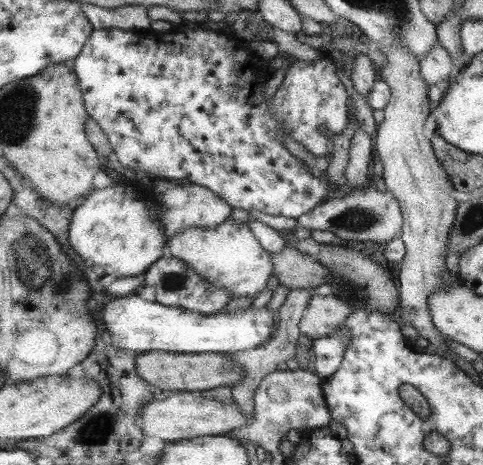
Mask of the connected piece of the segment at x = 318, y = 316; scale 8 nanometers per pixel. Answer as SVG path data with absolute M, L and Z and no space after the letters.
M313 295L297 324L308 339L318 339L331 333L351 314L353 307L335 295Z

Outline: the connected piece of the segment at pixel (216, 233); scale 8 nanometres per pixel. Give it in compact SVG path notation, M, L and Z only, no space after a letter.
M230 218L214 227L191 227L179 231L179 233L175 233L175 235L166 239L166 248L170 250L171 256L186 262L195 273L201 275L213 285L223 287L223 289L229 291L229 298L231 299L245 296L245 298L253 300L257 294L265 289L265 283L269 280L271 270L273 270L271 261L269 261L269 253L263 250L263 247L257 242L247 224Z

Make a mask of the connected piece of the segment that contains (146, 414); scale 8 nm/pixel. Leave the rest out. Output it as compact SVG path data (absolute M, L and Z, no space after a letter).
M201 391L174 392L165 400L153 400L140 409L139 426L142 436L159 438L165 444L198 437L215 437L234 432L248 419L235 402L222 404L213 398L204 398Z

